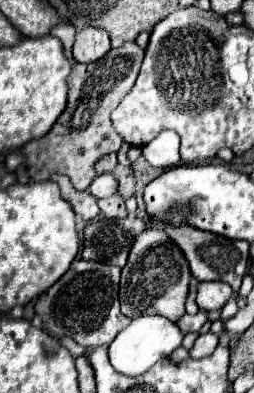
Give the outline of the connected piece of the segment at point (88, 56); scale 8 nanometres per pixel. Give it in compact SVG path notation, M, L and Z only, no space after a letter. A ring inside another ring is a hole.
M83 28L75 36L73 58L77 62L97 62L111 50L109 34L101 28Z

